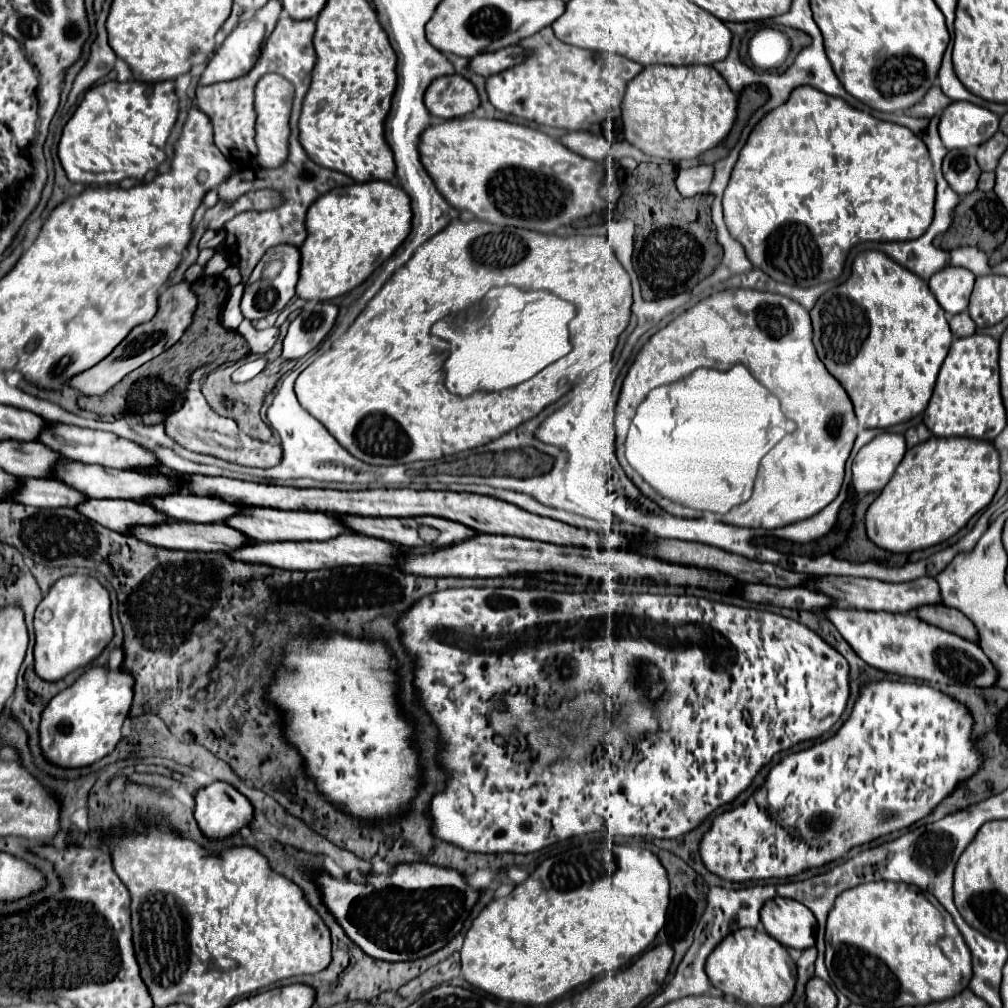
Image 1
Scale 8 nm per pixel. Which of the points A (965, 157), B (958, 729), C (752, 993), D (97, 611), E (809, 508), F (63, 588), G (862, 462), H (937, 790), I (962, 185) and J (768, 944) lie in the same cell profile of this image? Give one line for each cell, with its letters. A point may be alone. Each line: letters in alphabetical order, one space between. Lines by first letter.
A I
B H
C J
D F
E
G

